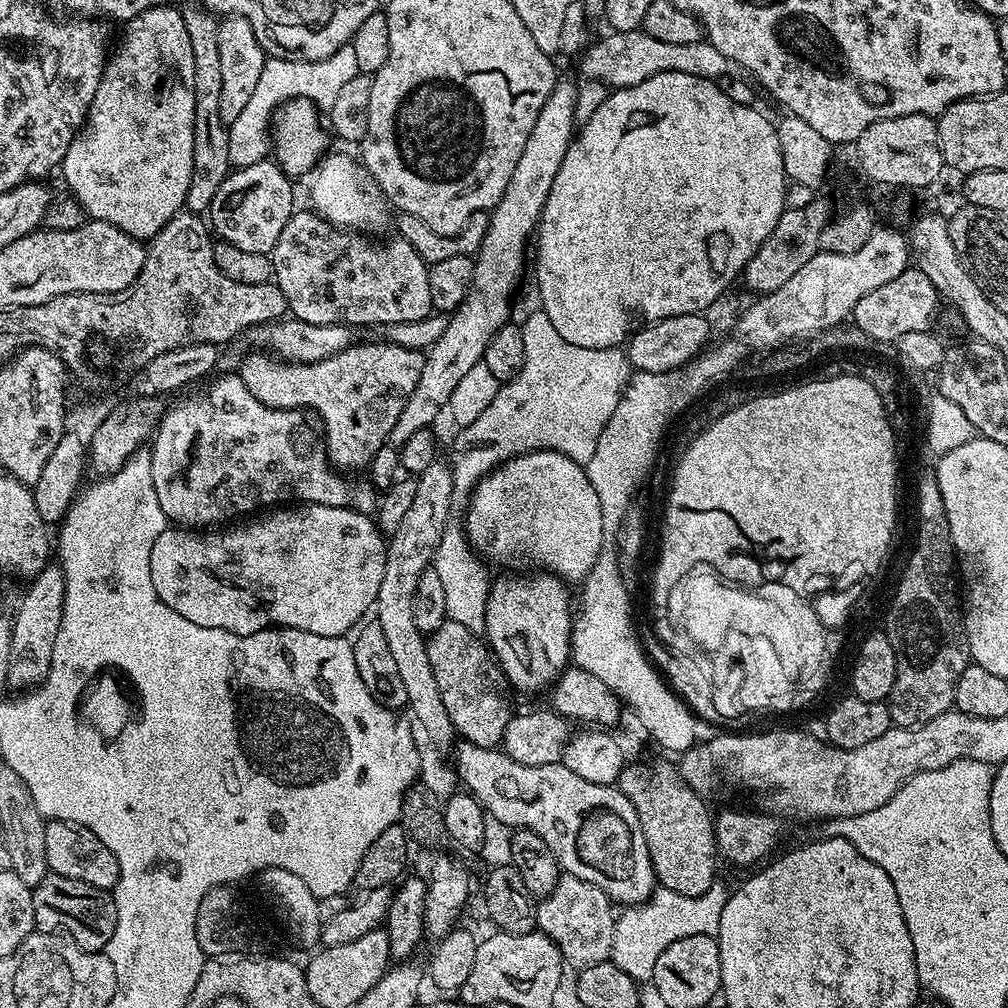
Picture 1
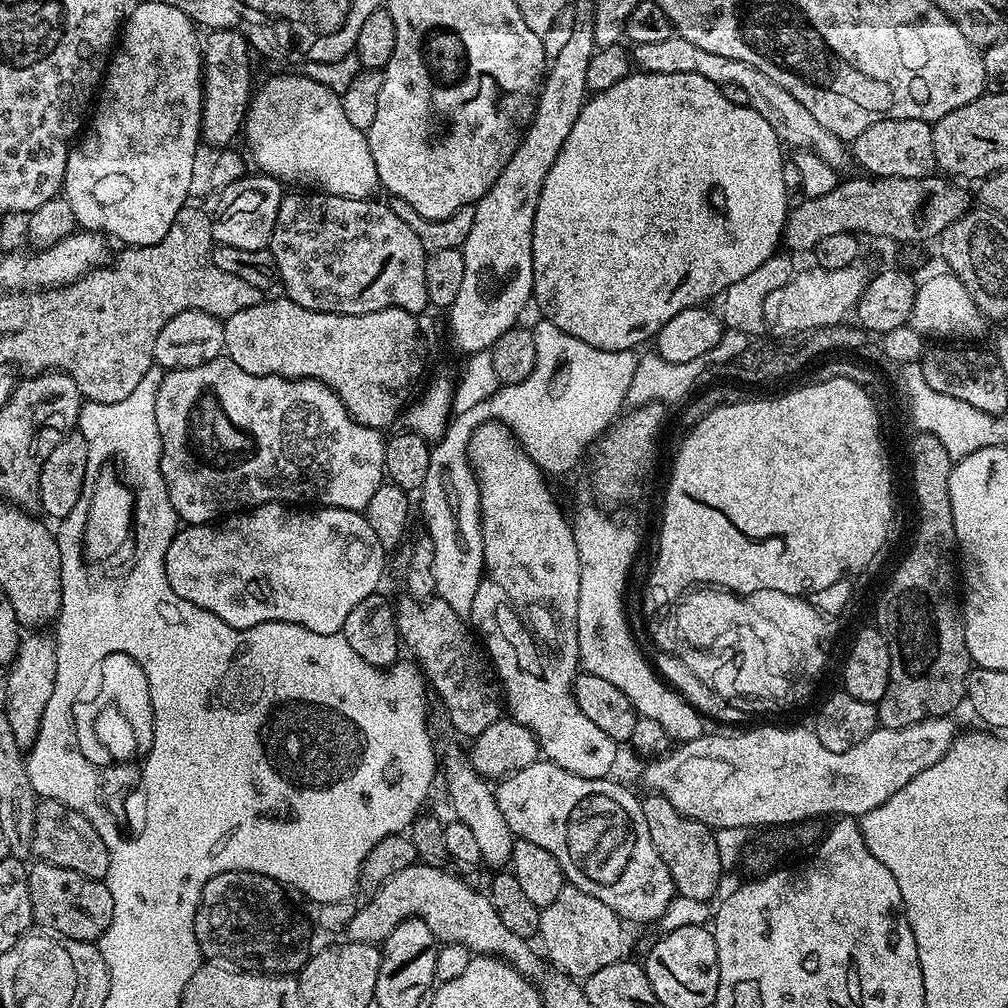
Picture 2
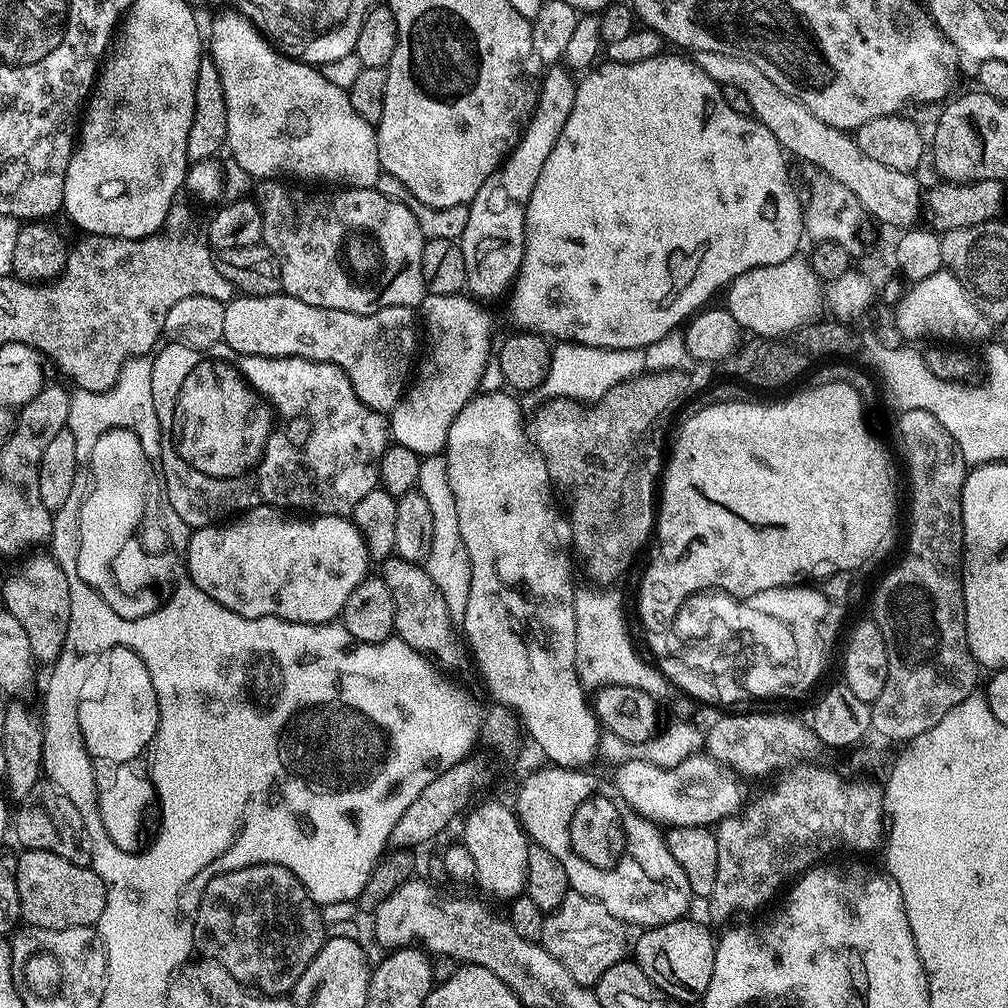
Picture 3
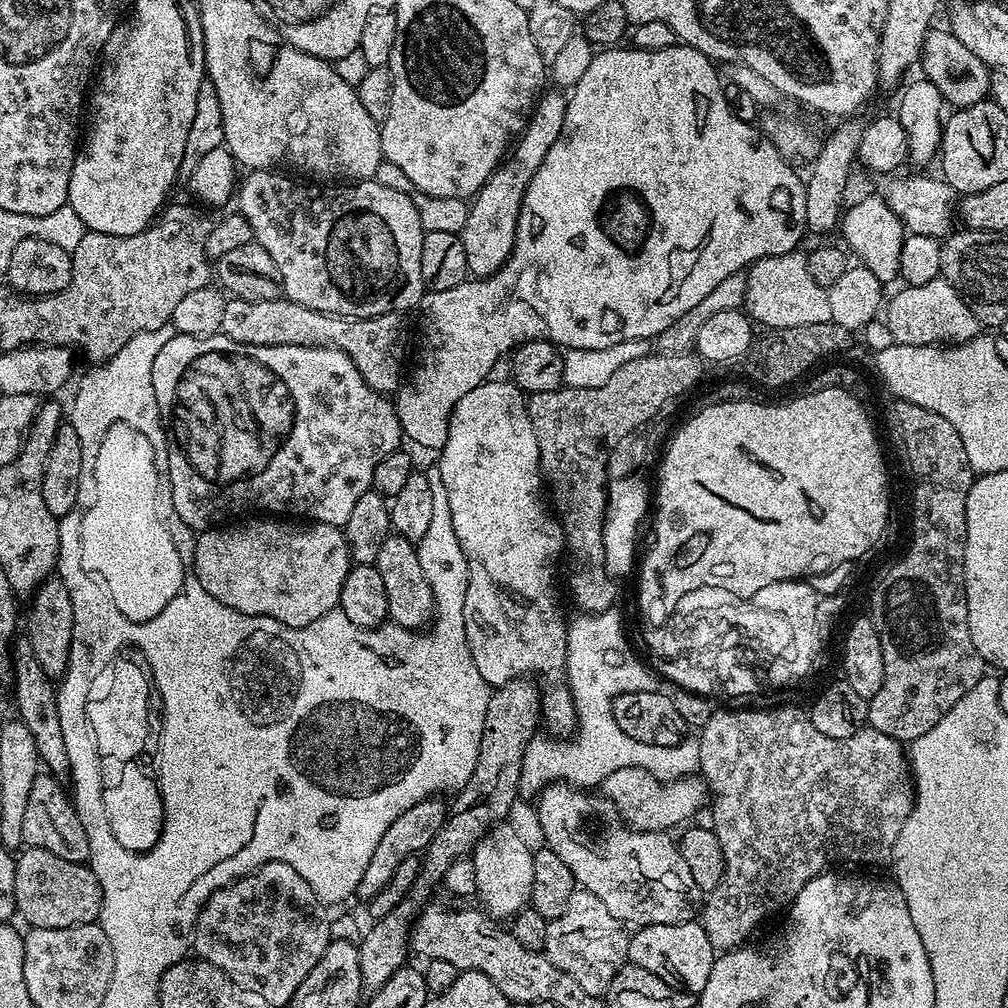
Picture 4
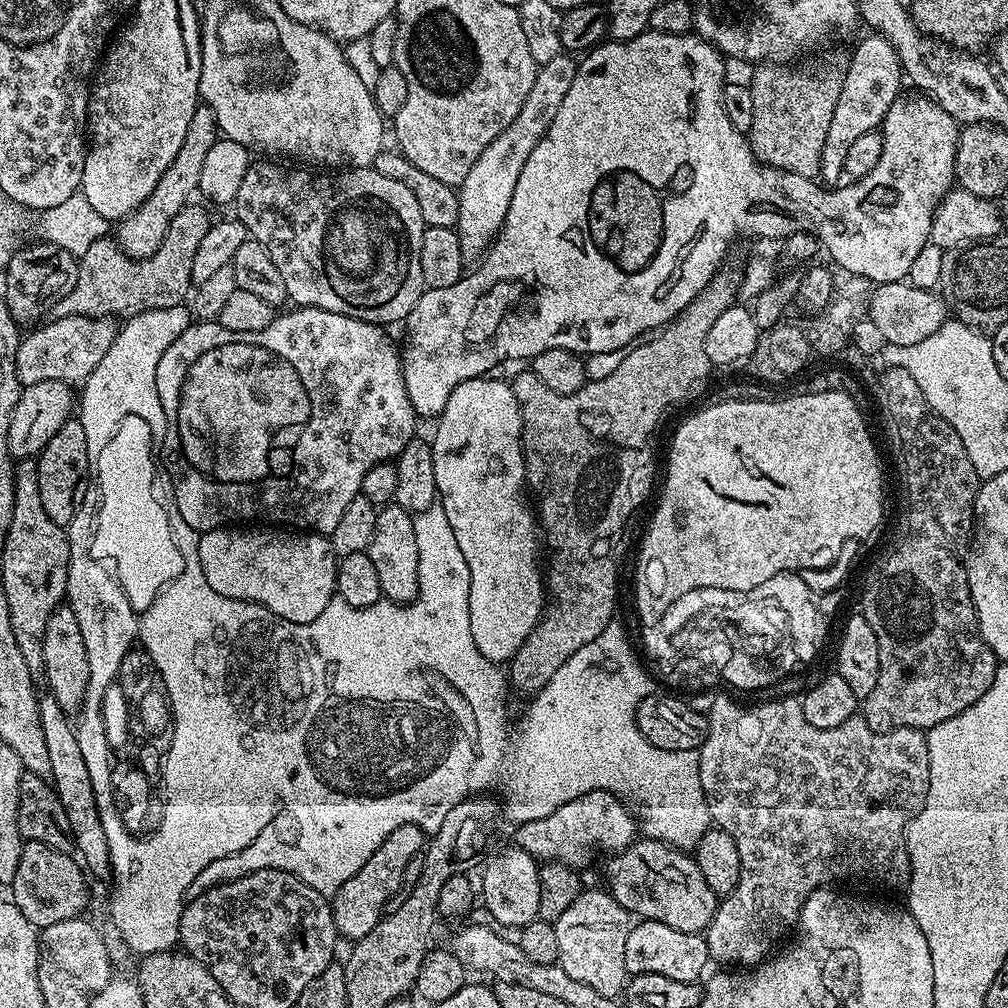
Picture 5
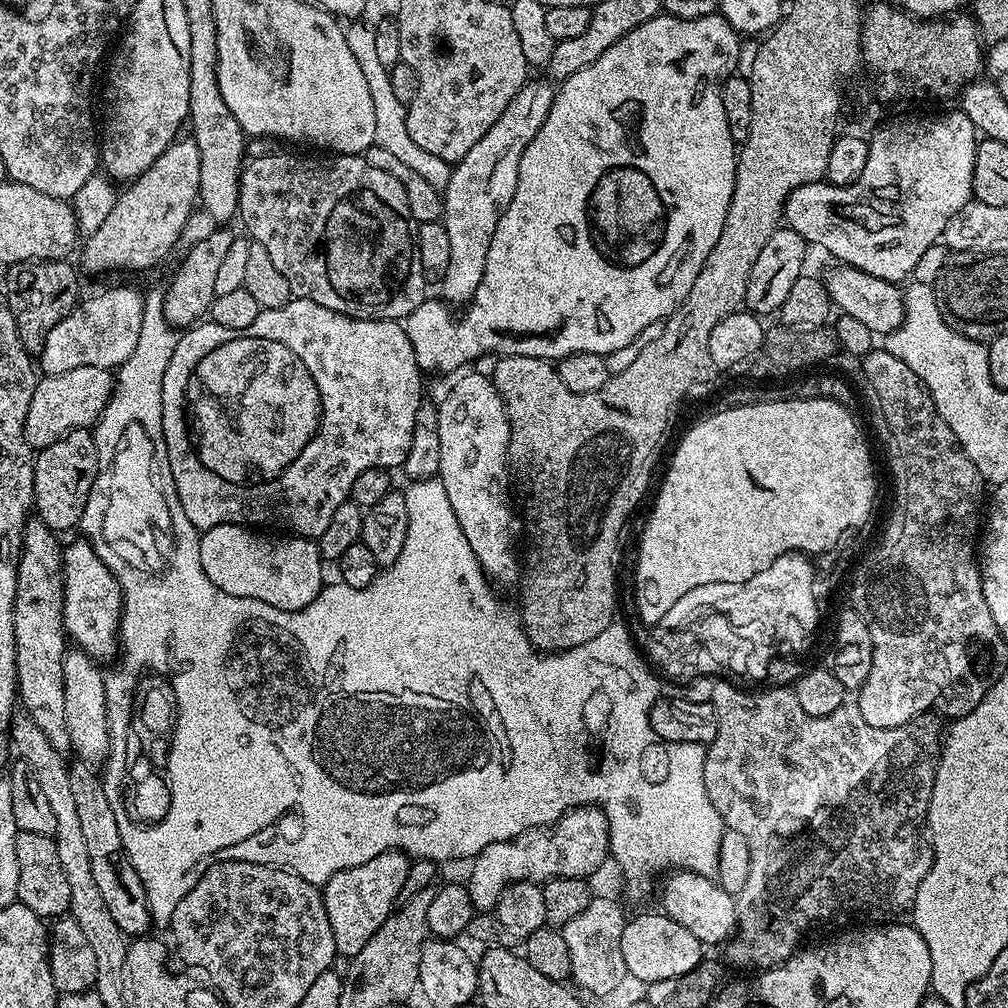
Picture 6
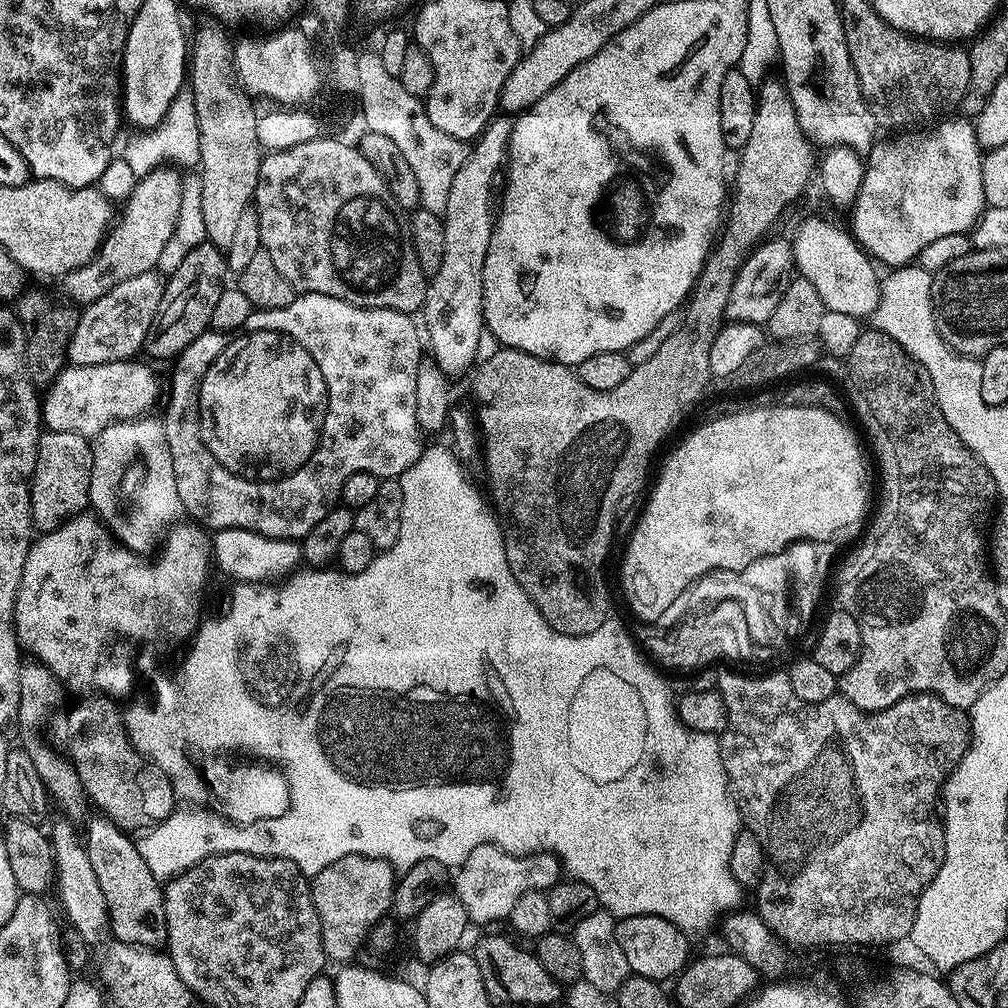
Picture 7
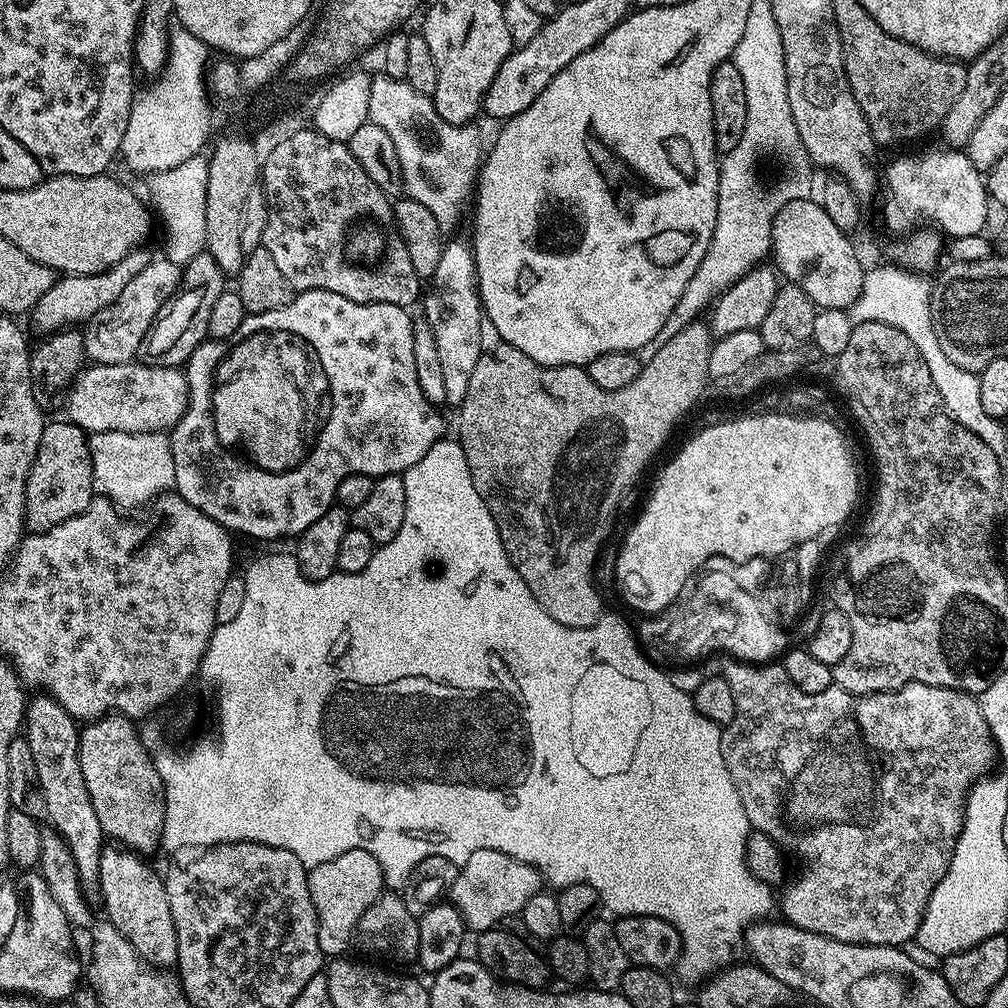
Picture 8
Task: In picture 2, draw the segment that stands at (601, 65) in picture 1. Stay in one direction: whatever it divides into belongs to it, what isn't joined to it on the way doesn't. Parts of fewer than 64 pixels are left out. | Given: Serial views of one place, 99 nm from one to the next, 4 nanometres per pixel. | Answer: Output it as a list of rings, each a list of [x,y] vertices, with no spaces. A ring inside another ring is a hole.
[[[673,34],[666,38],[666,42],[646,42],[635,45],[631,49],[630,55],[635,67],[642,72],[657,72],[658,74],[702,74],[702,78],[710,78],[710,82],[718,85],[729,84],[730,86],[742,86],[746,90],[750,101],[750,107],[766,122],[770,122],[770,130],[778,137],[781,145],[792,150],[807,150],[815,152],[818,158],[824,159],[830,167],[835,170],[842,169],[844,156],[846,160],[845,141],[839,140],[826,126],[822,126],[814,119],[814,114],[794,98],[778,82],[770,82],[762,70],[754,70],[746,62],[738,62],[738,58],[722,58],[722,54],[710,54],[710,50],[701,50],[699,46],[694,46],[694,42],[686,42],[686,38]]]

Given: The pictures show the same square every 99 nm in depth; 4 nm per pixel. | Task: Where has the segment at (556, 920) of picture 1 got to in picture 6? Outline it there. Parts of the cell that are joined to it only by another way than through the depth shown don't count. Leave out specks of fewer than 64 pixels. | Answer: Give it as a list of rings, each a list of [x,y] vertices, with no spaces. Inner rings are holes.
[[[597,895],[590,902],[590,906],[582,910],[582,914],[577,914],[570,918],[570,922],[566,922],[562,931],[566,946],[570,950],[571,979],[576,980],[577,989],[585,988],[596,996],[608,996],[626,980],[628,971],[622,958],[622,930],[625,919],[626,913],[618,901]]]

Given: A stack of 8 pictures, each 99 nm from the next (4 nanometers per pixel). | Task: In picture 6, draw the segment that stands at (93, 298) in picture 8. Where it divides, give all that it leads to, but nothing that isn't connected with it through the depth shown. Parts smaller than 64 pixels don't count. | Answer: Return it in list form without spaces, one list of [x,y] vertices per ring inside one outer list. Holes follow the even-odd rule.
[[[177,138],[136,180],[116,197],[114,208],[98,230],[87,233],[84,244],[84,268],[88,272],[144,272],[152,268],[168,251],[172,252],[198,204],[200,195],[200,155],[196,141]]]

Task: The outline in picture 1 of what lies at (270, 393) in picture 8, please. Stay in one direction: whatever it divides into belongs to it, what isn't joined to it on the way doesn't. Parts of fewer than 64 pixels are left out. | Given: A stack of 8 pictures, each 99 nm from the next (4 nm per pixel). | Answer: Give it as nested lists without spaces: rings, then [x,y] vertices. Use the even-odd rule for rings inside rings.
[[[239,374],[220,376],[205,392],[188,396],[173,408],[171,405],[160,417],[160,423],[150,440],[150,474],[154,474],[154,494],[158,494],[158,503],[169,521],[176,526],[220,526],[233,518],[285,502],[321,504],[365,514],[375,513],[378,492],[372,489],[370,481],[347,480],[344,477],[347,475],[333,467],[321,429],[315,423],[312,425],[308,416],[307,411],[299,408],[271,408],[258,402],[258,398],[246,390]]]

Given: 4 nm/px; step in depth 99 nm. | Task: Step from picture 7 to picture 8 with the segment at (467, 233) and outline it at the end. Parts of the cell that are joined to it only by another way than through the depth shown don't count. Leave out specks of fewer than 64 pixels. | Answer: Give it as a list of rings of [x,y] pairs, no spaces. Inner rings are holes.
[[[448,240],[442,254],[438,258],[438,270],[430,277],[429,286],[422,296],[424,304],[423,319],[428,321],[434,334],[434,342],[438,342],[438,359],[442,361],[442,375],[446,385],[446,401],[449,405],[459,406],[466,398],[466,390],[470,387],[470,374],[474,374],[474,366],[478,366],[481,354],[481,323],[484,313],[480,302],[480,292],[476,282],[476,255],[472,252],[471,243],[464,240]]]

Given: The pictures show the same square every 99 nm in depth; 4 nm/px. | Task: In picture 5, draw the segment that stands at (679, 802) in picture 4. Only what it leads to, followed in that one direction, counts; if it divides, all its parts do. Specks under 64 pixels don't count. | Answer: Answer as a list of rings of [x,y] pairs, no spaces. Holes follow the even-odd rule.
[[[594,790],[590,794],[582,794],[566,802],[566,806],[558,806],[558,810],[554,810],[554,814],[546,814],[546,818],[538,818],[534,822],[519,825],[515,829],[515,847],[526,849],[537,862],[557,860],[563,864],[569,864],[571,868],[583,869],[583,864],[590,863],[596,851],[608,852],[607,854],[622,852],[637,839],[638,820],[633,809],[631,812],[627,806],[629,807],[621,797],[606,790]]]

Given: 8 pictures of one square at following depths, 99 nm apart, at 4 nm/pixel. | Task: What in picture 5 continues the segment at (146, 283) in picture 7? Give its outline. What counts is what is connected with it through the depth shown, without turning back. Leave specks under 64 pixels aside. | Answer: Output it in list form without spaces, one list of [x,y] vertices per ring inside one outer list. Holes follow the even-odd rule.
[[[59,316],[49,319],[21,339],[16,351],[16,373],[21,385],[66,380],[83,382],[106,358],[106,352],[116,338],[117,325],[111,319],[94,316]],[[52,320],[52,321],[51,321]],[[49,323],[49,324],[48,324]],[[42,327],[42,328],[40,328]],[[77,380],[77,381],[76,381]]]

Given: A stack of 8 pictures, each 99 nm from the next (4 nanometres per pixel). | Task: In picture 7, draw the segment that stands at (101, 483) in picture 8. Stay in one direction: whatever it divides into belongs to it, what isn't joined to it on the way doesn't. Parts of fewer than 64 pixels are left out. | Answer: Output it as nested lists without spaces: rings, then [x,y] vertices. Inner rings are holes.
[[[144,414],[134,420],[120,420],[117,424],[106,426],[99,436],[95,437],[92,444],[92,481],[90,482],[90,494],[88,495],[91,507],[98,513],[99,519],[109,528],[117,541],[122,542],[123,547],[136,552],[151,551],[150,538],[157,538],[158,528],[164,528],[170,523],[170,518],[176,521],[181,519],[184,507],[178,498],[178,482],[174,478],[174,462],[170,458],[170,446],[166,442],[166,430],[163,419],[151,420],[151,415]],[[142,446],[142,450],[148,454],[148,462],[152,466],[152,486],[146,484],[142,488],[142,504],[136,502],[136,516],[130,518],[118,518],[114,516],[118,512],[116,508],[116,482],[120,478],[120,472],[124,464],[130,460],[130,454],[134,448]]]

